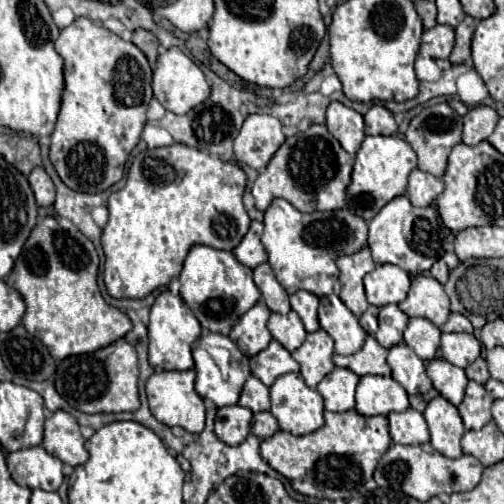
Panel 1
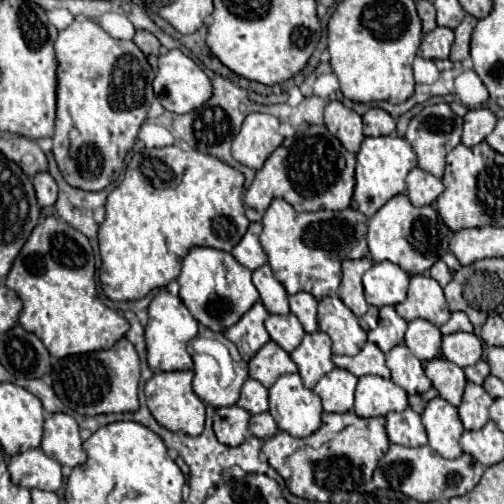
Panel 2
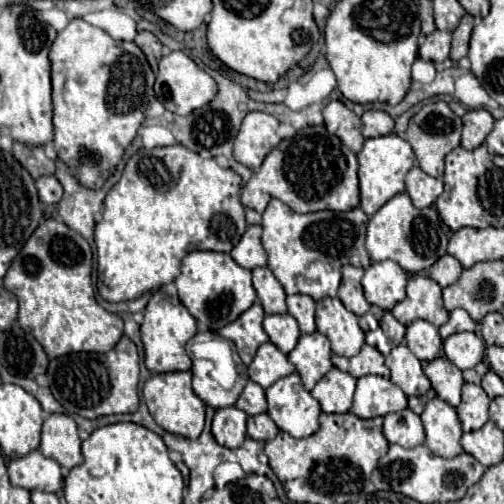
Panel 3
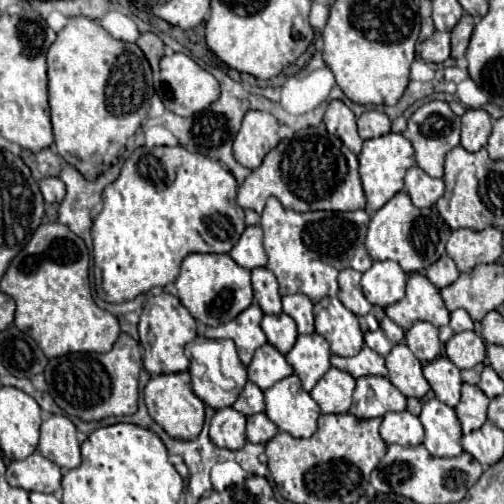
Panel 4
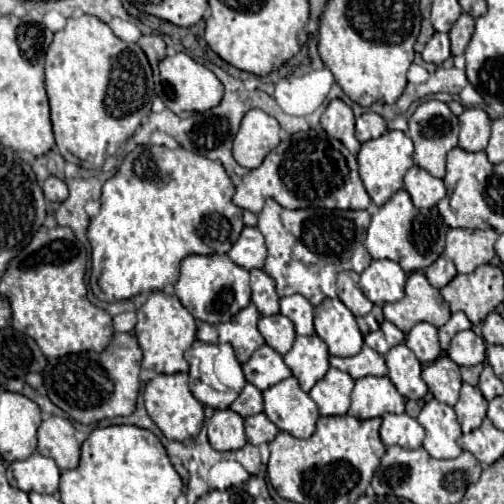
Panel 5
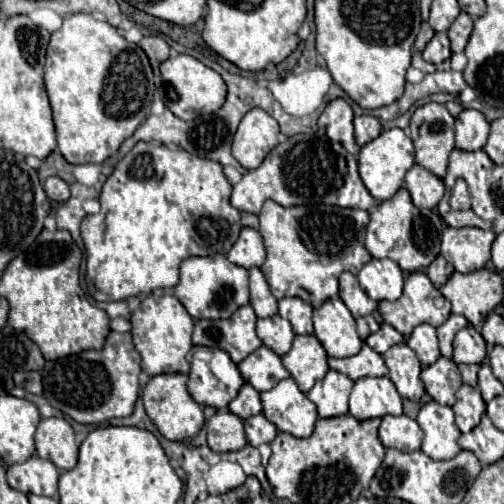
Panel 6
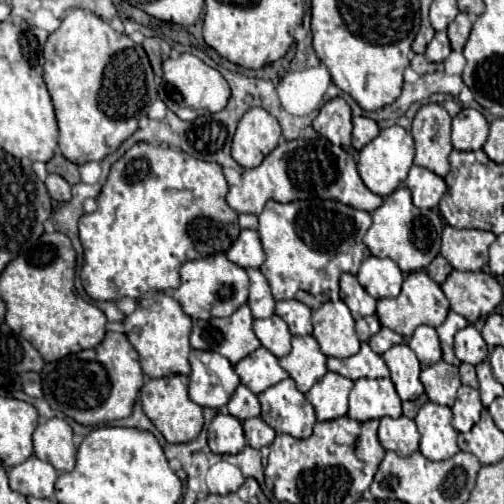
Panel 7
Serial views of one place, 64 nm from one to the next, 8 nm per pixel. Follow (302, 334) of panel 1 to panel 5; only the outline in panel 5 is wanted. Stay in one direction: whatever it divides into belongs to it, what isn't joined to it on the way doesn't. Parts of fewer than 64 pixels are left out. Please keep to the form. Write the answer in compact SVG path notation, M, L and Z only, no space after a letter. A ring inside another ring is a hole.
M284 314L262 316L258 328L260 328L260 334L264 336L266 344L276 348L276 352L280 352L282 356L292 348L296 330L294 330L292 320L288 320Z

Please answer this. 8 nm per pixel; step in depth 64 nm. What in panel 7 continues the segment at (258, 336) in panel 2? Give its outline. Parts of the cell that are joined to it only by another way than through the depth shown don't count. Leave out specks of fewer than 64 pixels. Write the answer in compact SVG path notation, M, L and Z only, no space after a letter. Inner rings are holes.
M244 304L228 318L196 320L190 334L190 344L198 350L220 352L232 364L238 364L244 356L260 348L260 340L256 338L252 324L254 316L248 304Z

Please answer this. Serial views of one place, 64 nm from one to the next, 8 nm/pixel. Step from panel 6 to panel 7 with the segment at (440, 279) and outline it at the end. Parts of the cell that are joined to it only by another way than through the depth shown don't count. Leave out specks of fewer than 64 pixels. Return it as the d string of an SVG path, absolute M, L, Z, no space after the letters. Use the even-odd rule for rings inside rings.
M436 256L436 260L432 260L432 264L426 268L426 272L428 272L428 276L432 276L432 280L436 280L436 284L442 284L446 278L448 278L448 274L452 272L452 266L444 260L444 256Z

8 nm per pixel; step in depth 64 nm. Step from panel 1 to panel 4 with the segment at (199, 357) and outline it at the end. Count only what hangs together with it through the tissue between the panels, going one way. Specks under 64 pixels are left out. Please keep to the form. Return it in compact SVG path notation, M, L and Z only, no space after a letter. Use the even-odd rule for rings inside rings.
M192 358L192 364L190 364L190 376L192 376L192 388L194 388L196 396L204 404L212 406L214 410L232 406L236 402L236 398L240 396L242 386L244 386L242 378L236 378L236 386L232 390L224 390L222 386L206 380L206 366L200 364L200 362L196 362L194 358Z

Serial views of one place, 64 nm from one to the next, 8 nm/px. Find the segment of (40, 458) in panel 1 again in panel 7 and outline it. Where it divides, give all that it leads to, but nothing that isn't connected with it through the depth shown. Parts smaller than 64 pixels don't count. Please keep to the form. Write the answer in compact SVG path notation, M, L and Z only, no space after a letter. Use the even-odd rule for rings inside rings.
M30 456L26 462L8 468L8 478L10 488L24 496L52 498L58 472L56 468L52 468L52 464L38 460L36 456Z

